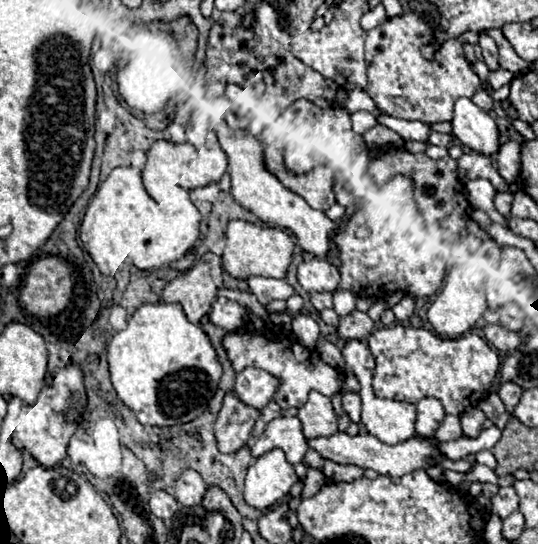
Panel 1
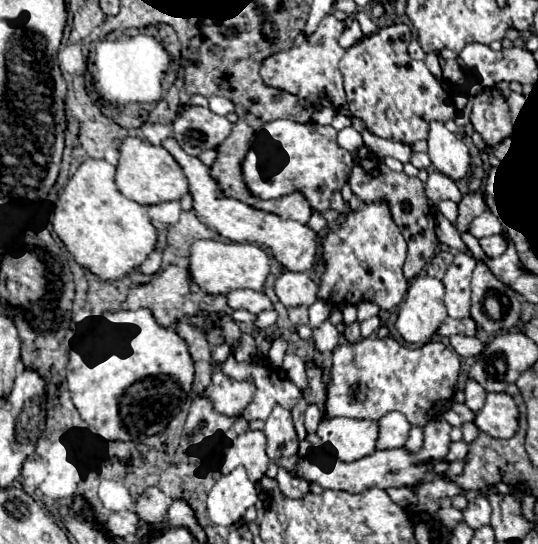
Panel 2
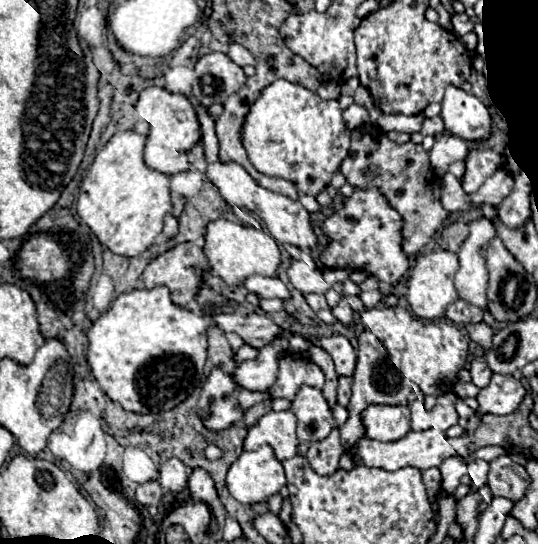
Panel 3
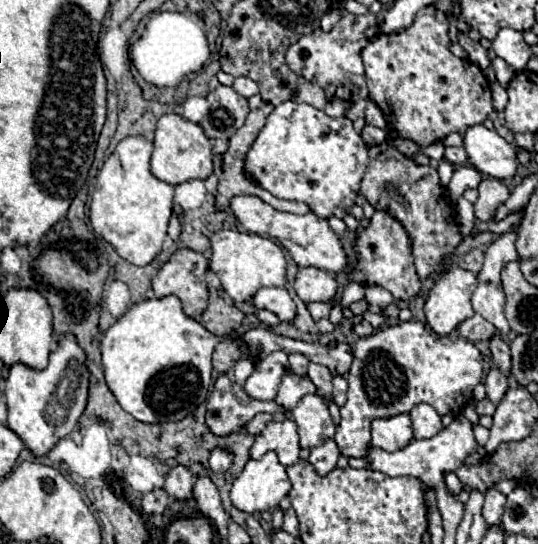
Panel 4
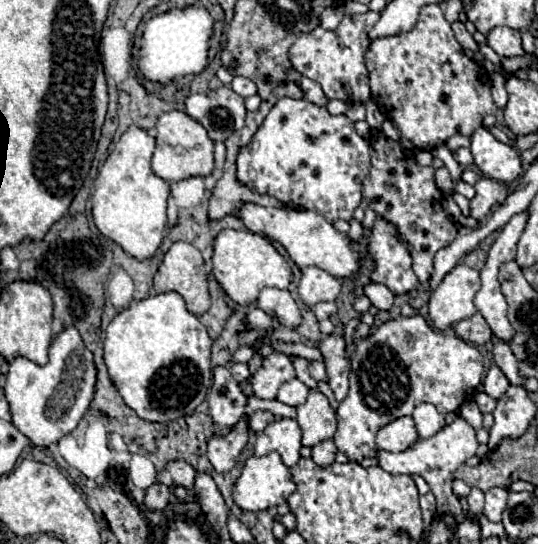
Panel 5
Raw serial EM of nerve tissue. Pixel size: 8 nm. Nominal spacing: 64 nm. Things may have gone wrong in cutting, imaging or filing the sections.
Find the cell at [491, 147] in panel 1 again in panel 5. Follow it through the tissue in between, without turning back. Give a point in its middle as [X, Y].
[498, 162]

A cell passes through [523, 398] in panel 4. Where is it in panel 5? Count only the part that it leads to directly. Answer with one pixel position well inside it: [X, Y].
[515, 411]

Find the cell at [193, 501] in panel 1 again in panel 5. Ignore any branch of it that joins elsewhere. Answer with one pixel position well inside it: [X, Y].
[183, 475]

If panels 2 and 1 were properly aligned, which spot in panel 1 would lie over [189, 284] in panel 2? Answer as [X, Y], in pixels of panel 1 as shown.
[221, 273]

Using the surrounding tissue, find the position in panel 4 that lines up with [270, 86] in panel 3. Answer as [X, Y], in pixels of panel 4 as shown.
[278, 112]

